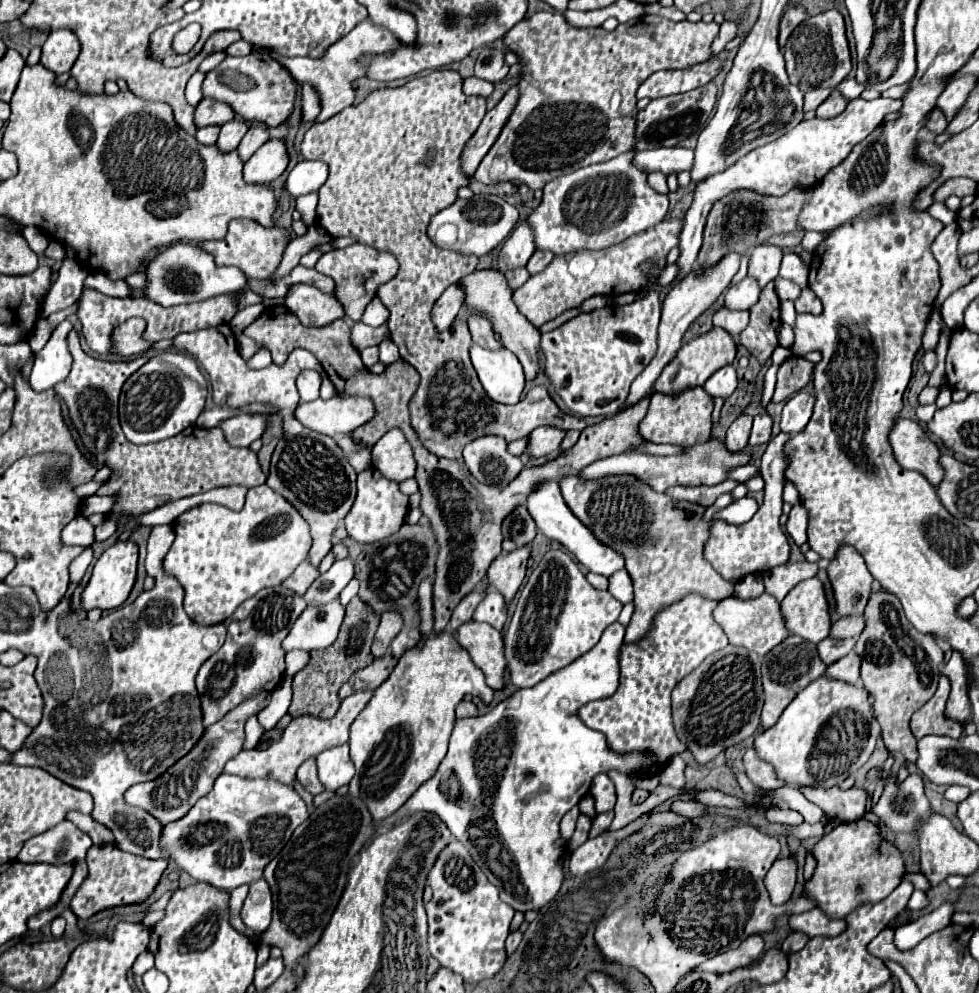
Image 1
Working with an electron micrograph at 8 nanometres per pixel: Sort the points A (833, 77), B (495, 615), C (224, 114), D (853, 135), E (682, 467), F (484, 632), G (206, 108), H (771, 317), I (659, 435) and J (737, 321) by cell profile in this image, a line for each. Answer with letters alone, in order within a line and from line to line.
A
B
C G
D
E
F
H
I
J

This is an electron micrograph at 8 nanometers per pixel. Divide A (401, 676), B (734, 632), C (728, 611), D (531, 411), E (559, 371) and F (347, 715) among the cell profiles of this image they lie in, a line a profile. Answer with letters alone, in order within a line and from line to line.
A
B C
D
E
F

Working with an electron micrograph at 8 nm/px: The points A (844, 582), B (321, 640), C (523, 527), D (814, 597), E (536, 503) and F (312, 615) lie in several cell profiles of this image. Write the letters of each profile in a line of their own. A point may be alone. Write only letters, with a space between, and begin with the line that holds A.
A
B F
C
D
E

